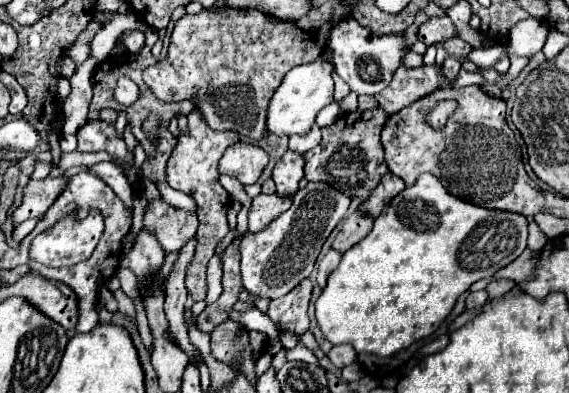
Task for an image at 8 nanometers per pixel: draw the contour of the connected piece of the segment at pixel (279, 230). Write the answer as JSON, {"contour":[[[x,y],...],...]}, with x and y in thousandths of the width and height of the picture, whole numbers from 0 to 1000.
{"contour":[[[541,463],[538,478],[517,494],[513,524],[478,560],[457,590],[432,590],[422,621],[425,646],[425,718],[432,738],[450,753],[482,763],[506,748],[534,707],[545,702],[566,621],[605,555],[615,504],[566,463]]]}

